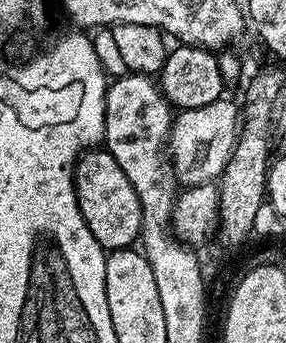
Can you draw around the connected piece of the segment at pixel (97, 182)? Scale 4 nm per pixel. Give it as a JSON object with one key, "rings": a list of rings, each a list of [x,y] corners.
{"rings":[[[105,148],[83,152],[76,162],[76,192],[82,218],[95,239],[107,251],[133,246],[142,231],[142,204],[128,175]]]}

